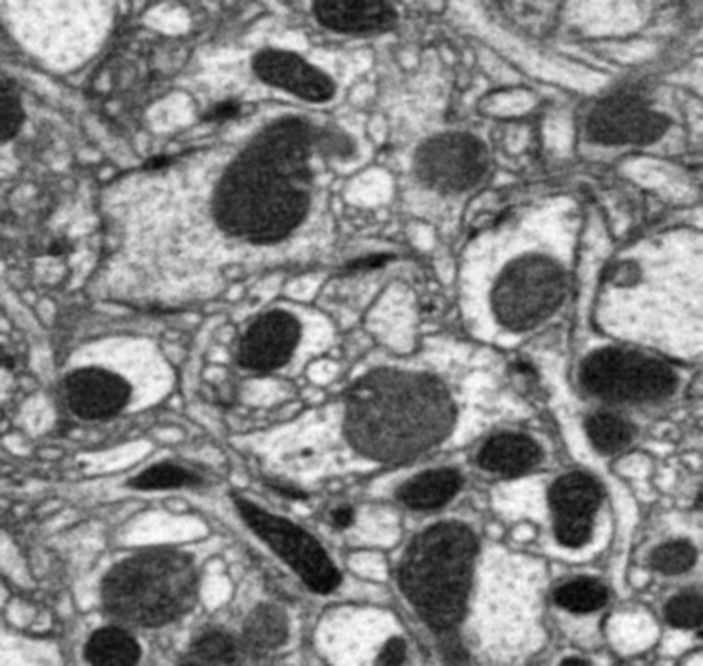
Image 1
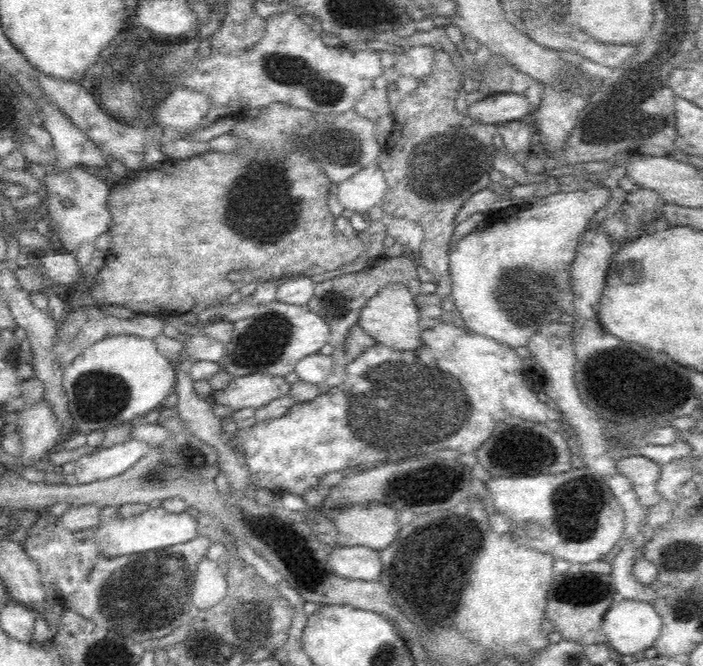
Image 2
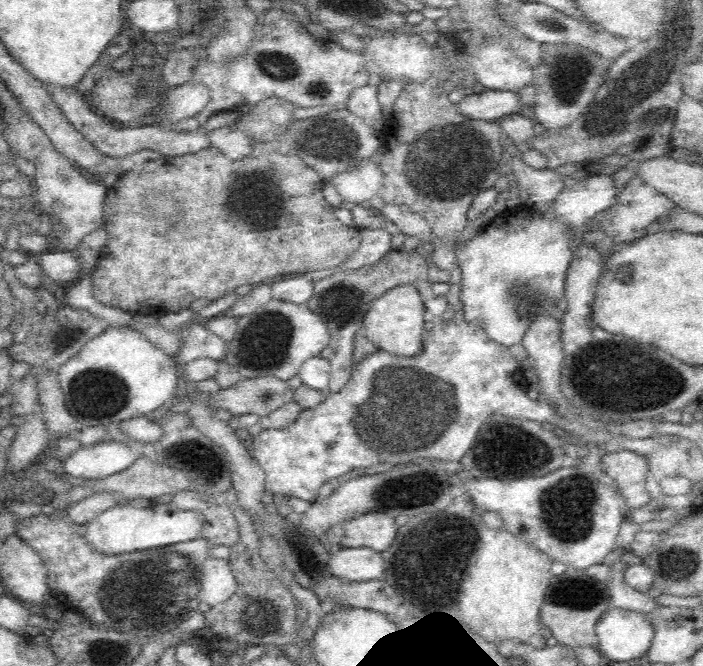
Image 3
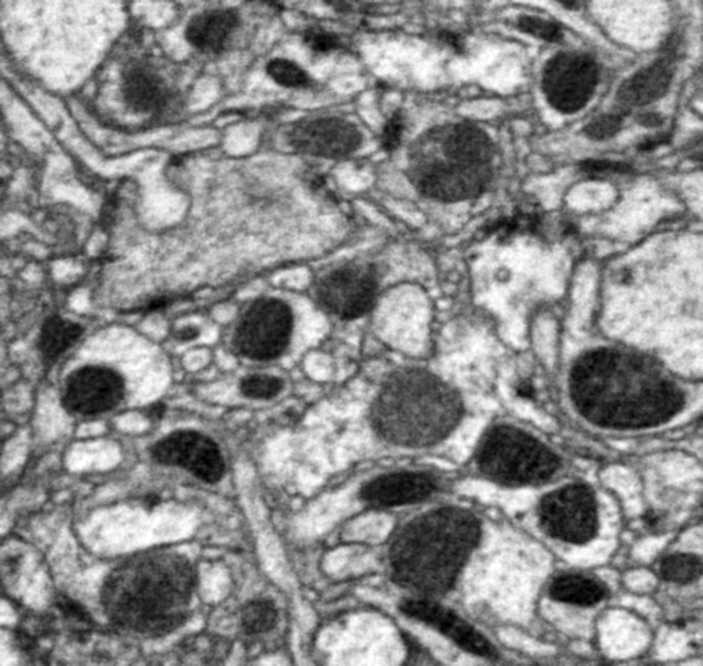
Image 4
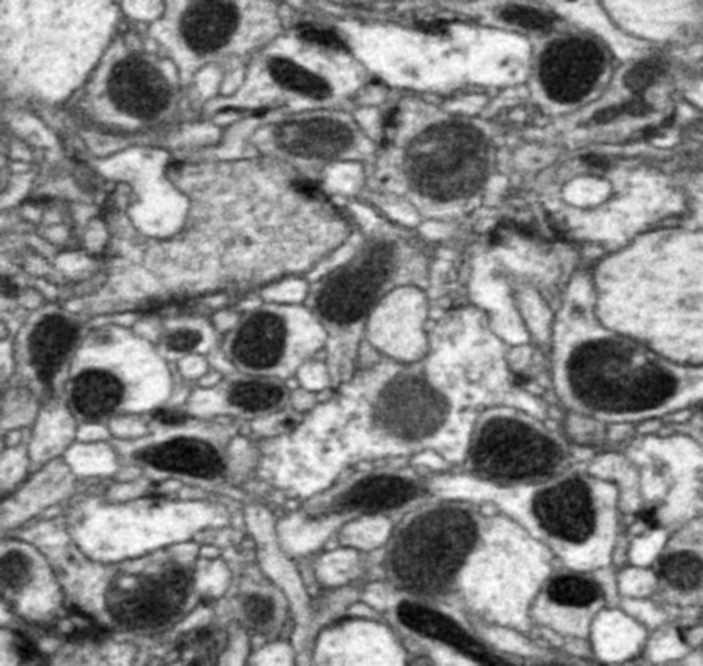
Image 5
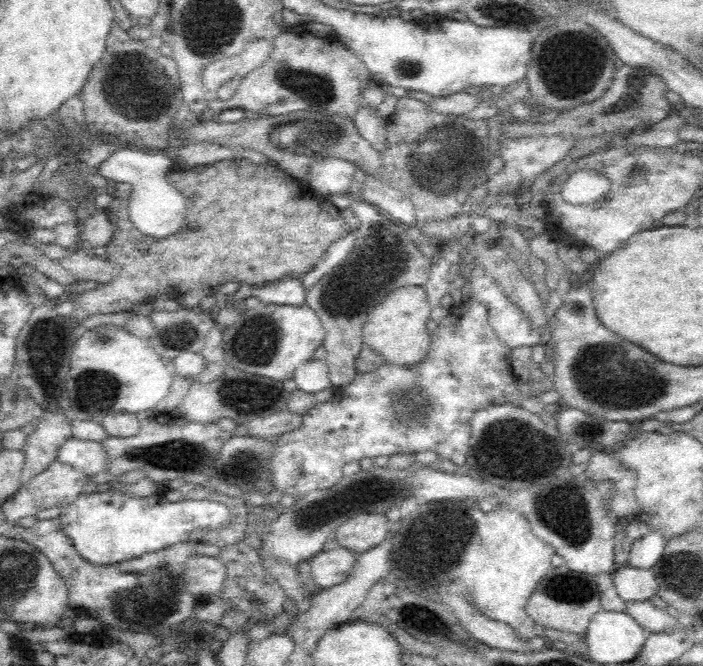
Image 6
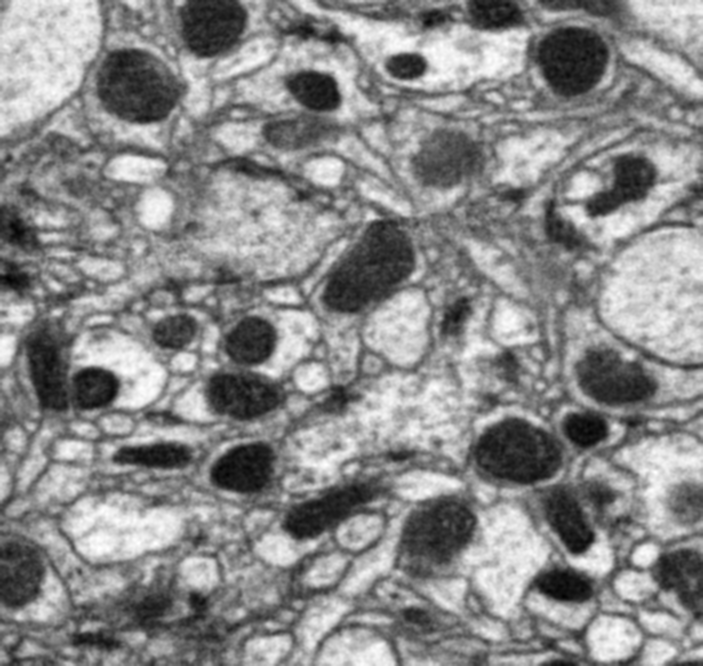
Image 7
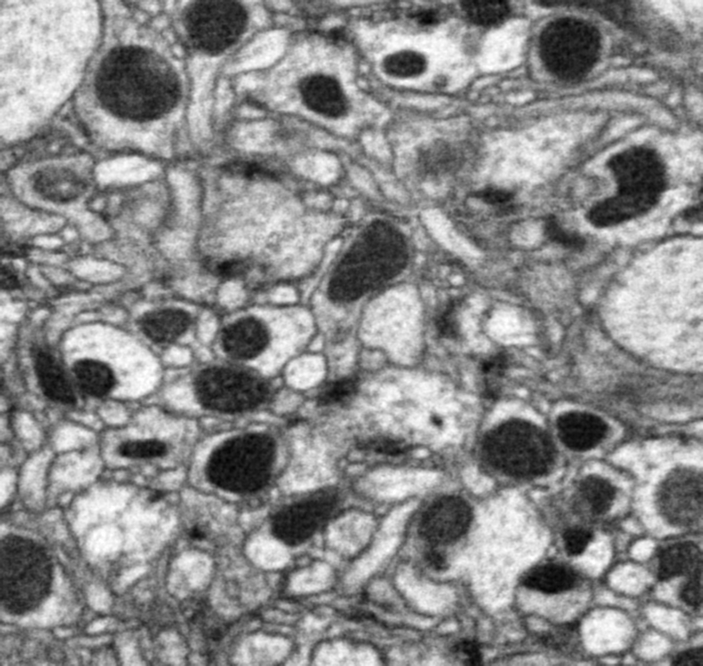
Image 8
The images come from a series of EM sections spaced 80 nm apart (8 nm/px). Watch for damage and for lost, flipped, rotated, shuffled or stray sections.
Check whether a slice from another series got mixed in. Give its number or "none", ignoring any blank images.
none

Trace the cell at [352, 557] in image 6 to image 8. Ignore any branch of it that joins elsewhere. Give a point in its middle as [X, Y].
[318, 577]

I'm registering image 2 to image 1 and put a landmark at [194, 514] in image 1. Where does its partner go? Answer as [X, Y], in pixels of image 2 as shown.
[186, 515]

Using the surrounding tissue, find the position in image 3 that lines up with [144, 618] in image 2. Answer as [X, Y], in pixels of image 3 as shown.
[147, 613]

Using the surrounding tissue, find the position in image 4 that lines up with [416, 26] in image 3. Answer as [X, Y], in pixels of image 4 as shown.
[419, 29]

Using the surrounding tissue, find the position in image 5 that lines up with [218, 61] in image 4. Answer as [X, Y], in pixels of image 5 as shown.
[212, 57]

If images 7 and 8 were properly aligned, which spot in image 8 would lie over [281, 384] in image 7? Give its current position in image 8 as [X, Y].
[276, 378]

